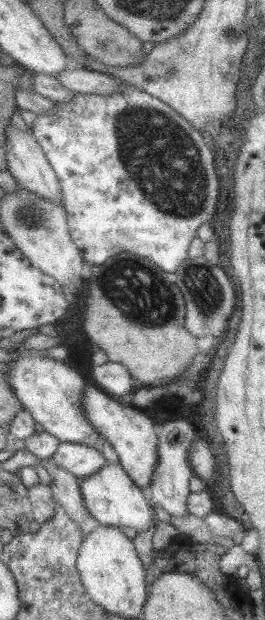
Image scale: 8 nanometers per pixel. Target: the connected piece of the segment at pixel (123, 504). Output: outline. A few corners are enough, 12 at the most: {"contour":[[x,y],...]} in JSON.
{"contour":[[120,465],[78,481],[99,525],[154,527],[151,501]]}

